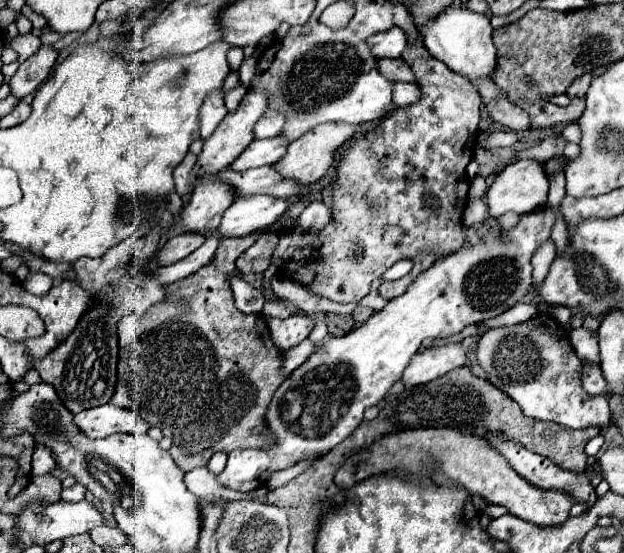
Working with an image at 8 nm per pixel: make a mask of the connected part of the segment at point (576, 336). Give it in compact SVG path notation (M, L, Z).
M579 327L569 333L569 339L571 339L571 345L579 359L599 363L599 343L597 343L595 333L589 333L585 327Z

